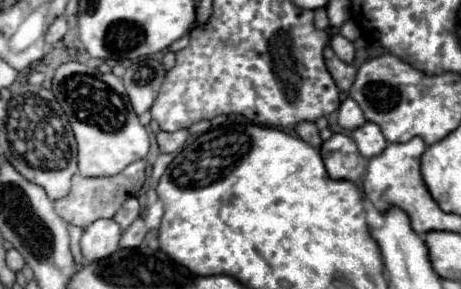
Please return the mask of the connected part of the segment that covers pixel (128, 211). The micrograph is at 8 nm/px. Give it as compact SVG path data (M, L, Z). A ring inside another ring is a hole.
M128 197L122 205L122 209L114 215L114 221L122 227L122 229L128 229L130 223L140 215L140 203L136 197Z

